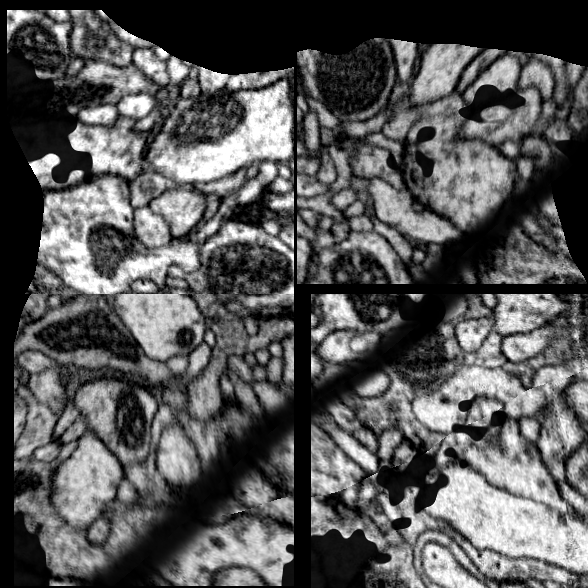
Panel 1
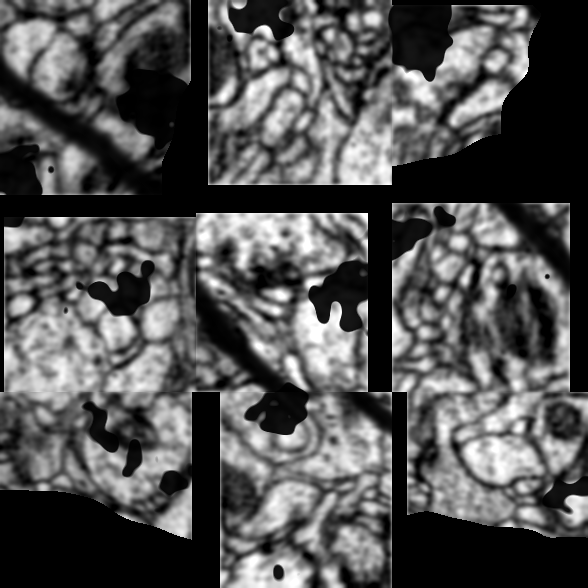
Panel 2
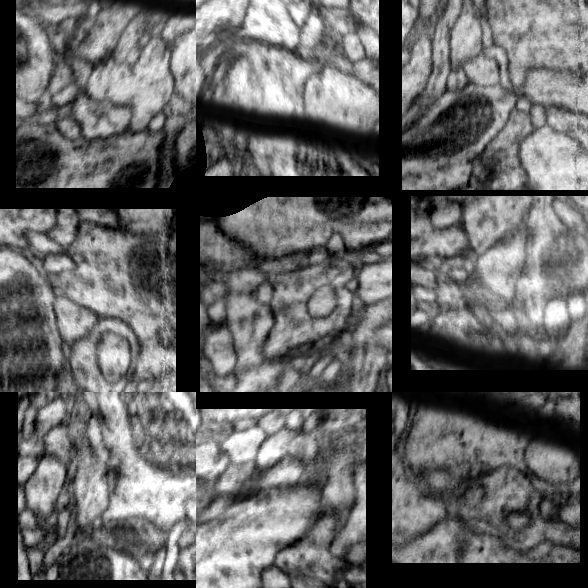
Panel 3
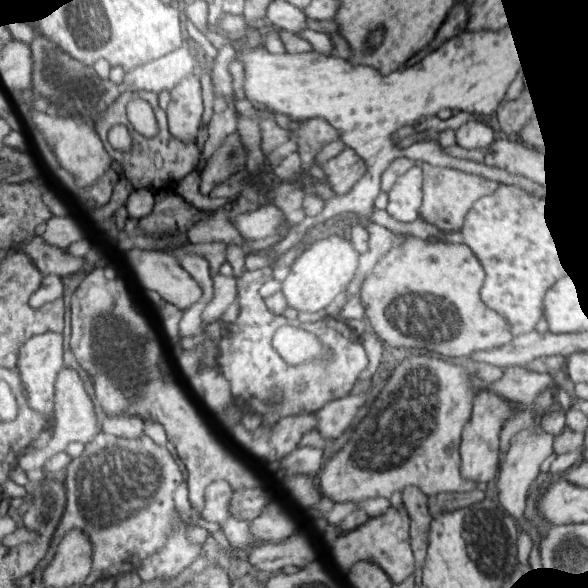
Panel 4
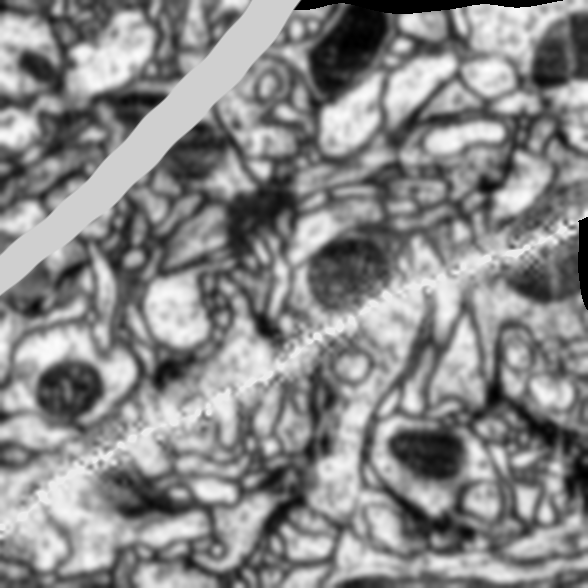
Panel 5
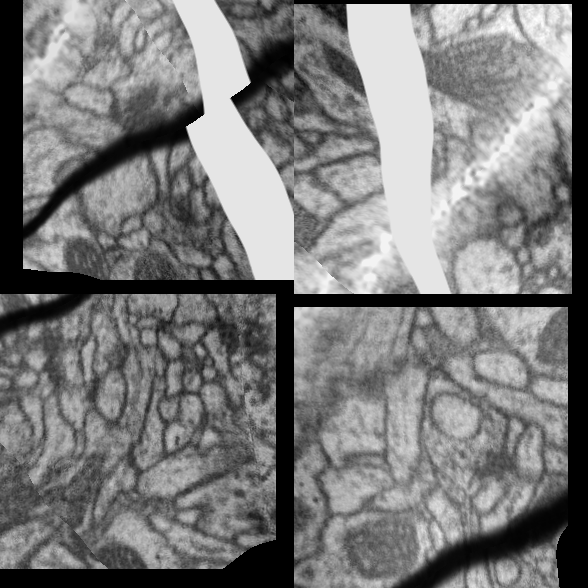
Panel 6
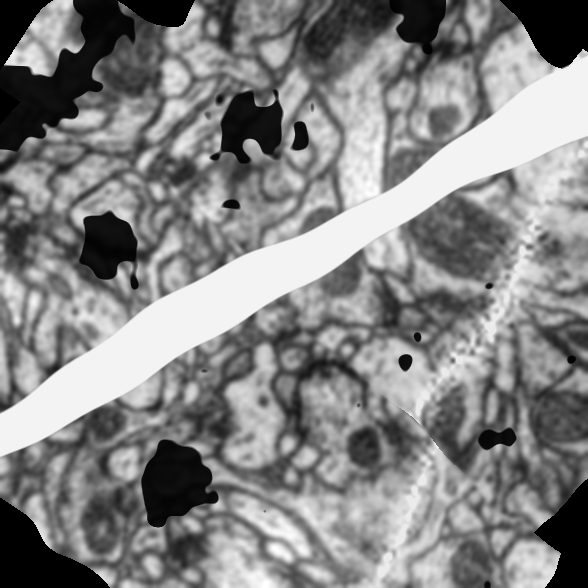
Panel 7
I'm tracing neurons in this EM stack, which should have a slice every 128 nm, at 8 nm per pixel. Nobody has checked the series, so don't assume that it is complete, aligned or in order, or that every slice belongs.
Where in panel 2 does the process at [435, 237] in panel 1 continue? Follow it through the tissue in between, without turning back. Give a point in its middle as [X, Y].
[20, 44]

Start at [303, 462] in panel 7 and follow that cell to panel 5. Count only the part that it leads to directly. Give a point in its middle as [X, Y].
[262, 422]

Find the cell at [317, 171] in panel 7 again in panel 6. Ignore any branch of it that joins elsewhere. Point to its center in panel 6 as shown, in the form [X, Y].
[357, 431]

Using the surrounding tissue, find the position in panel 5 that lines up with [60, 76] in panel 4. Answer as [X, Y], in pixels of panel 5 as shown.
[360, 29]

